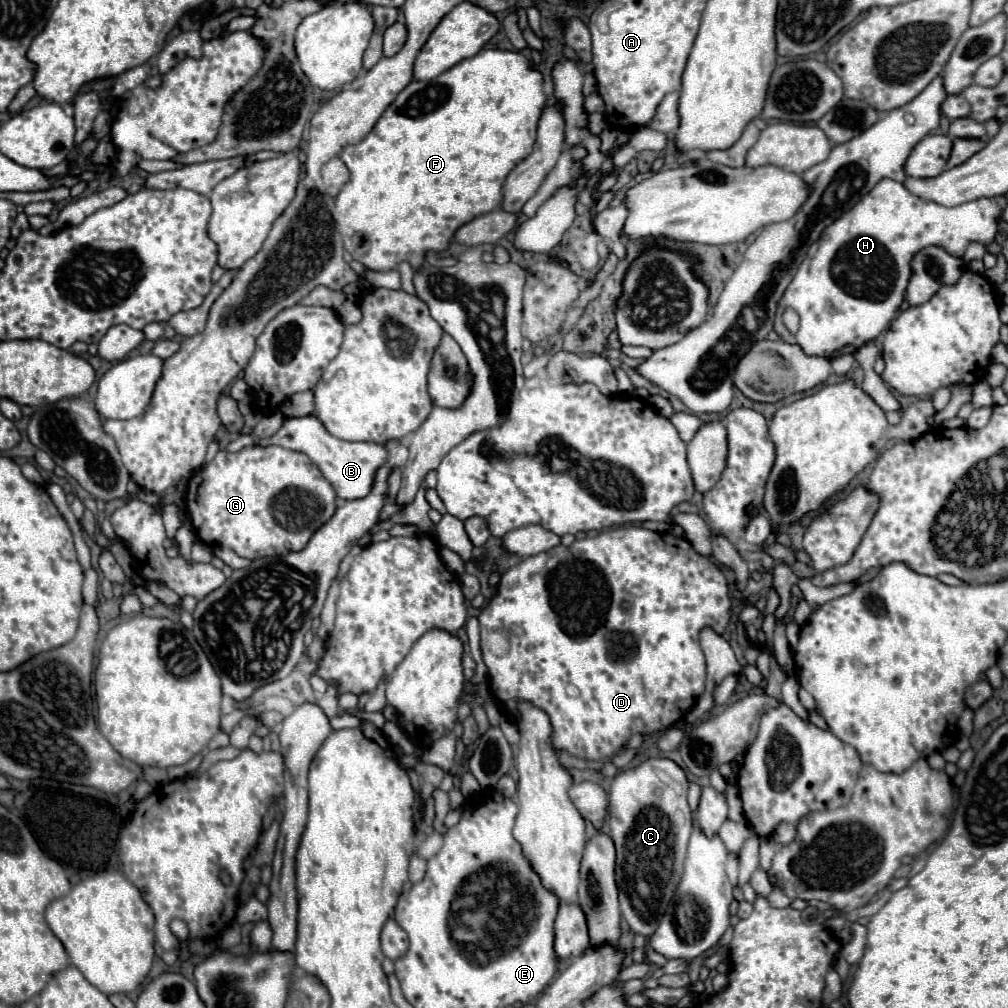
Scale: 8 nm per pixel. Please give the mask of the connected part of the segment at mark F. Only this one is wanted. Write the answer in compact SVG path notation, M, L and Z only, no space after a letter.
M483 48L473 58L461 60L459 64L455 64L453 68L449 68L447 72L443 72L441 76L437 76L433 80L427 80L427 82L413 80L413 82L409 82L399 92L395 102L377 120L373 130L359 144L345 146L341 150L341 154L339 154L341 160L347 164L347 168L351 172L351 178L337 192L333 192L329 188L327 190L329 196L333 198L333 208L329 208L331 216L336 212L336 206L337 212L339 212L339 228L335 226L335 230L341 234L341 242L345 244L345 250L355 260L359 260L361 264L365 264L369 270L375 270L375 272L393 270L393 268L397 268L399 262L405 262L405 260L415 270L419 270L423 266L423 262L425 262L423 254L427 250L433 250L433 252L445 250L449 246L449 242L453 240L455 230L461 224L467 224L469 220L473 220L473 218L477 218L477 216L481 216L485 212L491 212L501 204L501 188L503 188L503 182L505 182L507 174L515 168L515 164L525 160L525 156L529 156L529 152L533 150L535 136L537 136L537 122L541 118L541 112L543 112L545 104L547 104L547 96L543 92L543 74L539 70L535 70L531 66L531 62L521 52L515 52L515 50L497 50L497 48L487 48L485 50Z

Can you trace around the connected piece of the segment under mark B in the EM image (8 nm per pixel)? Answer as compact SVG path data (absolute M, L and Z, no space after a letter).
M301 416L301 418L285 418L283 426L265 440L265 444L277 444L289 450L303 452L311 458L311 462L321 470L321 474L329 480L329 484L335 488L337 496L343 500L355 500L369 494L369 488L373 486L373 472L387 460L387 450L381 444L375 442L347 442L331 436L323 422L315 416Z

